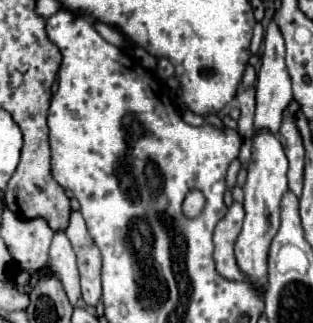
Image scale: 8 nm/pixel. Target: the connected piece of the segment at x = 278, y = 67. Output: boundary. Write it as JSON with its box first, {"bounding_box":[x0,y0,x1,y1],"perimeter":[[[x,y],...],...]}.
{"bounding_box":[254,20,292,134],"perimeter":[[[272,20],[266,28],[264,36],[264,48],[262,48],[262,66],[256,78],[256,114],[254,114],[254,130],[270,130],[272,134],[278,134],[278,128],[282,124],[282,114],[292,102],[292,82],[284,64],[284,38]]]}

